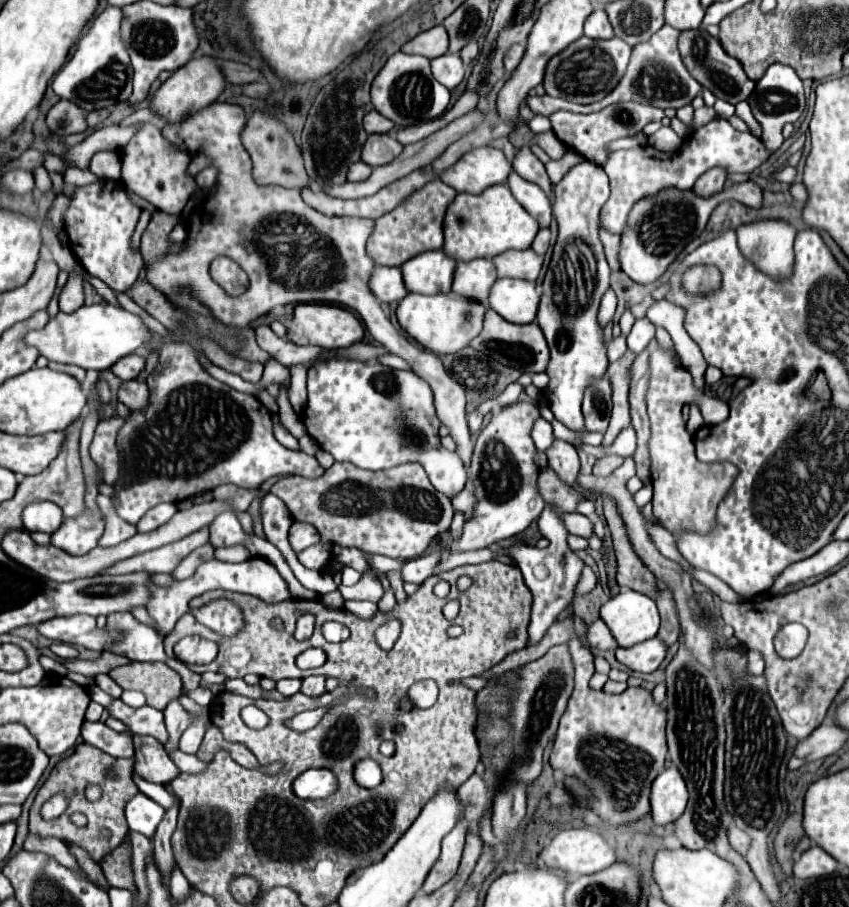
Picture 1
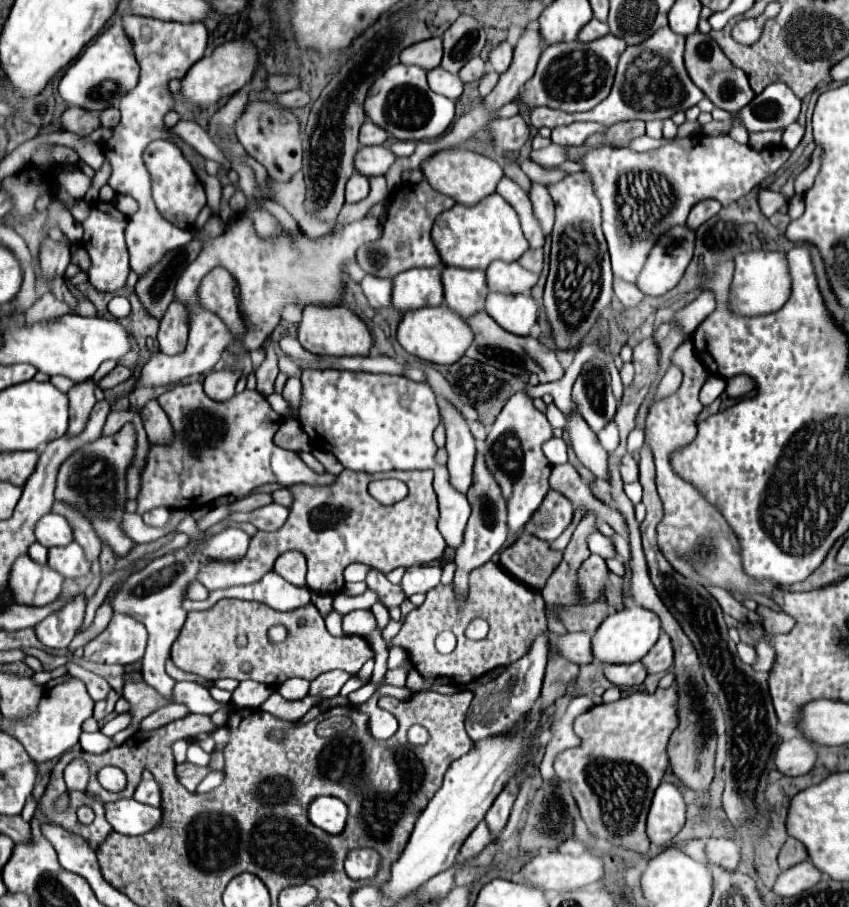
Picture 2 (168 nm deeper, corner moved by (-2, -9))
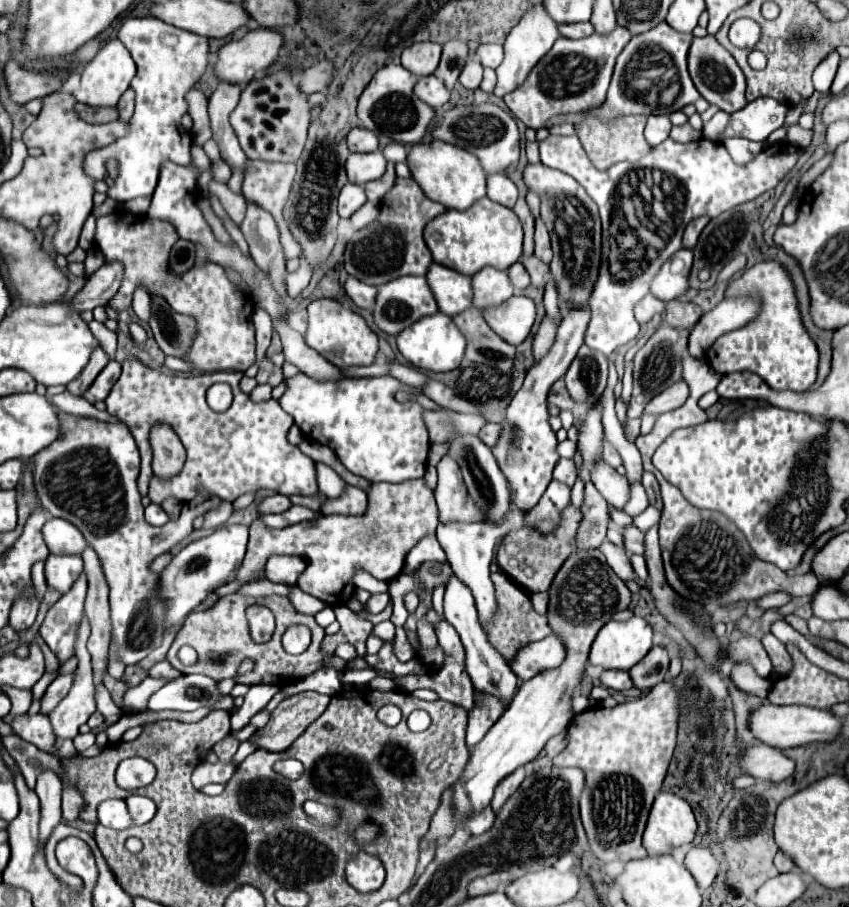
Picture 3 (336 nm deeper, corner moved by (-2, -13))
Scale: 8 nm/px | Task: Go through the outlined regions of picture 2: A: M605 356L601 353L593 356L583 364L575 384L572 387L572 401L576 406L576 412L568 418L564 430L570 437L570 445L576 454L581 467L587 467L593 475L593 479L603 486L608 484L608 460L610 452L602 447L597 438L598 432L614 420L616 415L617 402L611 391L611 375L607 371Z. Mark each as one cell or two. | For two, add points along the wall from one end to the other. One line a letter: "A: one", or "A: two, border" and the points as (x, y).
A: two, border (576, 412), (586, 423), (596, 434)

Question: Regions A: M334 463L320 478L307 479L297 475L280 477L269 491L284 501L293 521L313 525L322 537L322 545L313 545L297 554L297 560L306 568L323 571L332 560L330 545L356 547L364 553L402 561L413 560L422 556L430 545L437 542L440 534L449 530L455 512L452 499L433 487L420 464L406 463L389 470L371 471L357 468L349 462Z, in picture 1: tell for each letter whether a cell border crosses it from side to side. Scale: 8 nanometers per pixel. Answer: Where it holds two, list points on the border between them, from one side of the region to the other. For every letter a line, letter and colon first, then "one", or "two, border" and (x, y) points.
A: one

